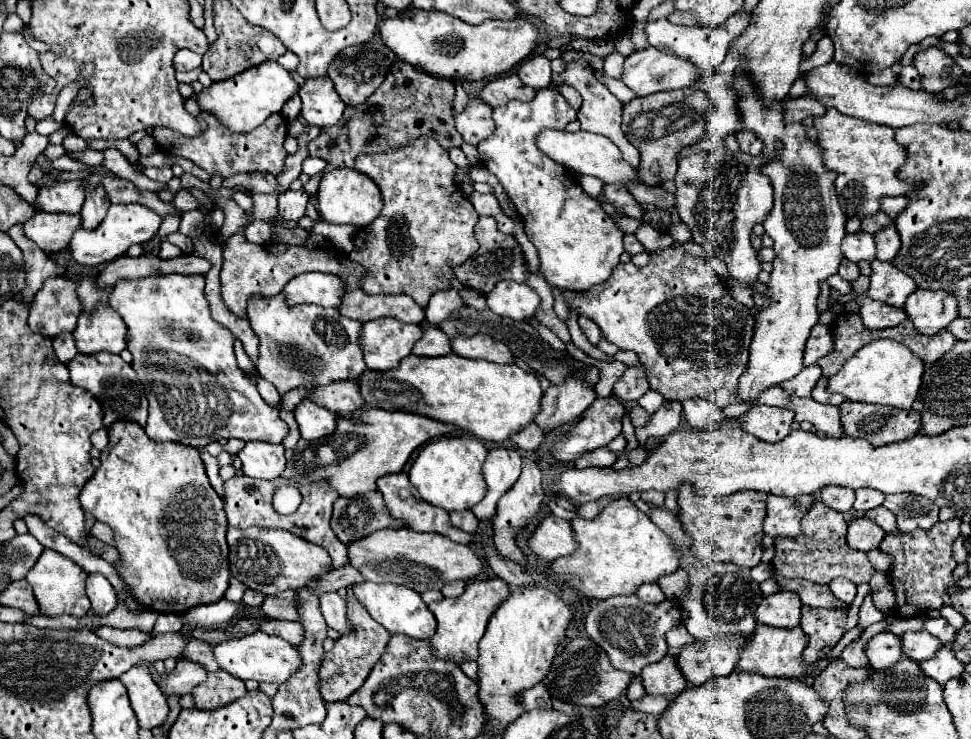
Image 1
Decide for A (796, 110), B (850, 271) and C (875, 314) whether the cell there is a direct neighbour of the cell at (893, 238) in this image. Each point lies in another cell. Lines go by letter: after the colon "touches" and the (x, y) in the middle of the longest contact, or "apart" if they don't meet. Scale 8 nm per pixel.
A: apart
B: apart
C: apart

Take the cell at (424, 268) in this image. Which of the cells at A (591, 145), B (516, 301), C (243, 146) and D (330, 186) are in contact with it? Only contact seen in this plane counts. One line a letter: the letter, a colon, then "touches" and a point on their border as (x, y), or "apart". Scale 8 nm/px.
A: apart
B: apart
C: apart
D: touches (379, 192)

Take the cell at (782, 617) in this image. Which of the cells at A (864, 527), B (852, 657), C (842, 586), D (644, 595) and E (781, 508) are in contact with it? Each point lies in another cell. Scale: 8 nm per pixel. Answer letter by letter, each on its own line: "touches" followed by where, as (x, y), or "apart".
A: apart
B: apart
C: apart
D: apart
E: apart

